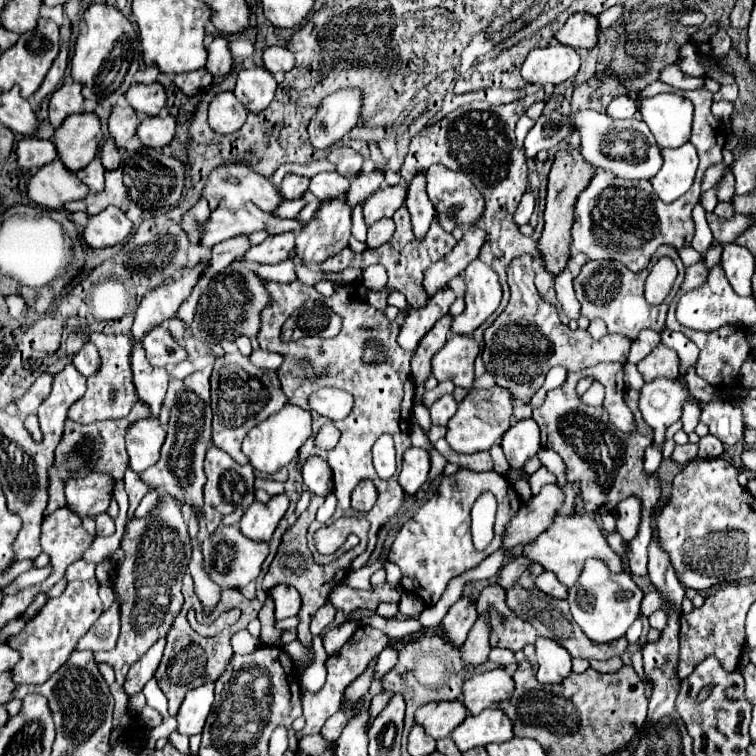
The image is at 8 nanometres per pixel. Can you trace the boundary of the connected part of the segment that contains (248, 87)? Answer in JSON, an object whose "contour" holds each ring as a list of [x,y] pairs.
{"contour":[[[253,66],[239,72],[233,92],[249,112],[263,112],[271,104],[275,88],[277,82],[265,68]]]}

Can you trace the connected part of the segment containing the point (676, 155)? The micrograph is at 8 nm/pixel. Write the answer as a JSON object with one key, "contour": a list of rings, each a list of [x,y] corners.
{"contour":[[[683,144],[679,148],[661,150],[663,168],[653,176],[651,184],[657,196],[665,202],[675,202],[683,196],[695,178],[697,172],[697,150],[693,144]]]}

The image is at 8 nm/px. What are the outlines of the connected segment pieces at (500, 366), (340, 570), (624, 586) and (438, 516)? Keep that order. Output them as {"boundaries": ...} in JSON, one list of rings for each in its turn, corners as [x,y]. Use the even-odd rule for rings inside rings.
{"boundaries":[[[[519,256],[513,260],[509,274],[511,300],[501,316],[485,330],[485,350],[483,362],[489,374],[495,376],[499,386],[507,386],[529,404],[531,396],[543,386],[547,372],[553,366],[563,366],[567,370],[581,370],[595,366],[599,362],[621,362],[625,364],[631,340],[619,334],[605,334],[601,340],[591,338],[587,330],[569,330],[557,314],[557,308],[549,304],[533,284],[531,256]]],[[[311,494],[311,504],[309,508],[297,518],[297,522],[283,534],[283,540],[281,540],[281,546],[279,546],[279,552],[275,556],[275,560],[271,562],[271,568],[263,580],[263,588],[269,590],[271,586],[277,586],[277,584],[287,584],[287,586],[301,586],[301,598],[303,598],[303,606],[301,606],[301,612],[299,612],[299,618],[301,618],[301,624],[297,628],[299,632],[299,640],[303,644],[311,644],[311,632],[309,632],[309,622],[313,620],[315,612],[327,604],[329,600],[329,594],[331,590],[335,588],[335,584],[341,584],[343,578],[347,576],[349,568],[351,568],[351,562],[365,550],[365,544],[357,544],[353,550],[349,550],[347,554],[343,554],[339,560],[331,562],[331,564],[325,564],[325,566],[319,566],[315,564],[313,560],[313,554],[311,550],[307,548],[307,528],[309,524],[315,520],[315,512],[317,508],[323,504],[323,496],[317,496],[317,494]]],[[[587,560],[577,584],[569,590],[569,606],[573,620],[593,642],[611,642],[625,636],[627,628],[639,618],[643,592],[625,572],[613,574],[601,560]]],[[[459,470],[455,476],[445,476],[437,494],[419,508],[419,512],[409,520],[397,534],[389,560],[395,562],[403,570],[401,586],[403,590],[417,594],[427,606],[435,606],[441,594],[447,590],[449,582],[455,576],[461,576],[475,566],[479,566],[489,554],[503,546],[503,538],[507,534],[507,526],[511,518],[521,508],[521,500],[509,482],[507,476],[489,472],[473,472],[473,470]],[[491,492],[497,498],[497,520],[495,520],[495,538],[493,542],[477,552],[471,542],[471,508],[473,502],[483,494]]]]}

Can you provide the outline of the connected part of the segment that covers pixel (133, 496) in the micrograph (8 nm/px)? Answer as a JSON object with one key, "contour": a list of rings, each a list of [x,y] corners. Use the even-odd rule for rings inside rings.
{"contour":[[[127,468],[125,470],[125,492],[127,492],[127,496],[129,496],[129,510],[127,510],[127,522],[131,520],[131,516],[133,516],[133,510],[137,508],[137,504],[141,502],[141,498],[149,492],[151,488],[147,488],[145,484],[141,484],[141,480],[139,480],[139,476],[131,470],[131,468]]]}

